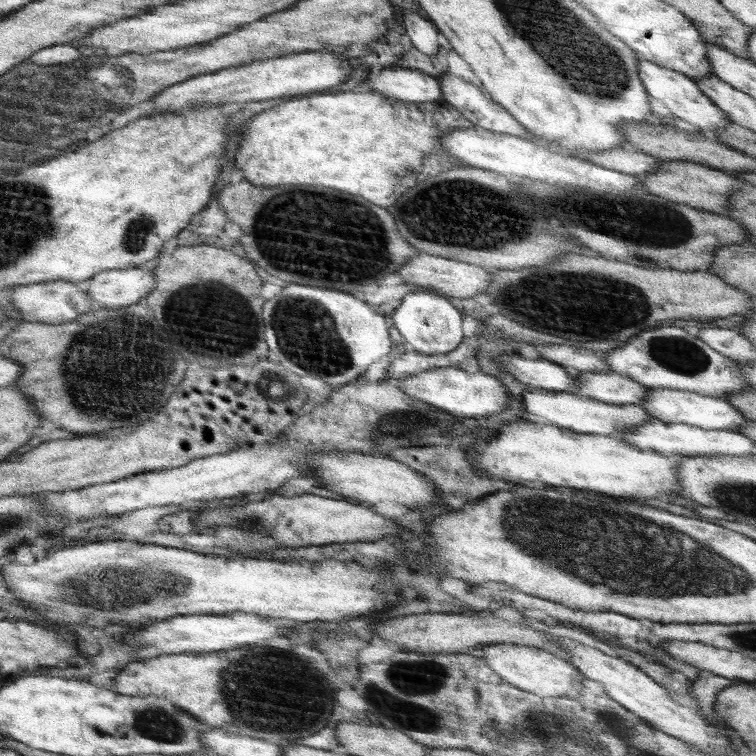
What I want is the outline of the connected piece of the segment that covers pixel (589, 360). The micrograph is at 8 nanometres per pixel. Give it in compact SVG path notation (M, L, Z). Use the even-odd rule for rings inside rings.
M540 346L536 348L538 357L560 364L576 372L611 372L611 366L605 362L605 354L600 351L574 348L574 346Z

